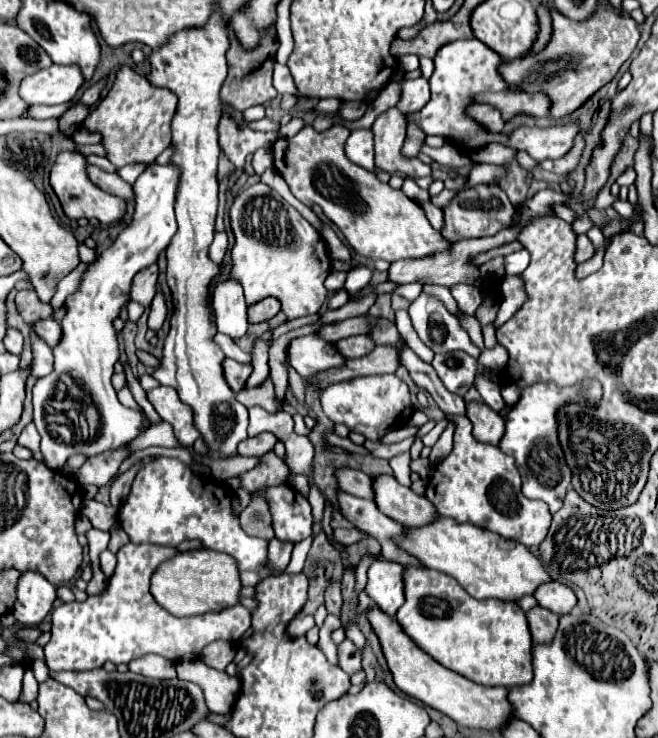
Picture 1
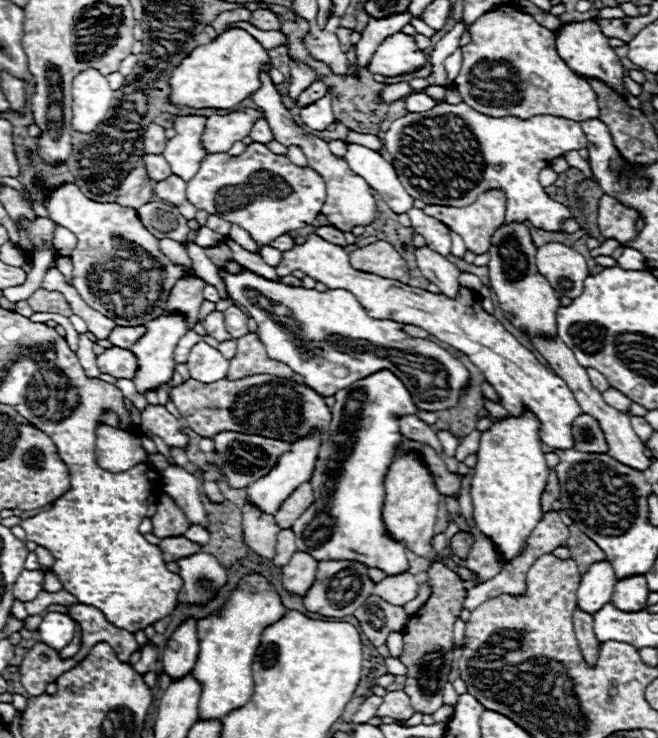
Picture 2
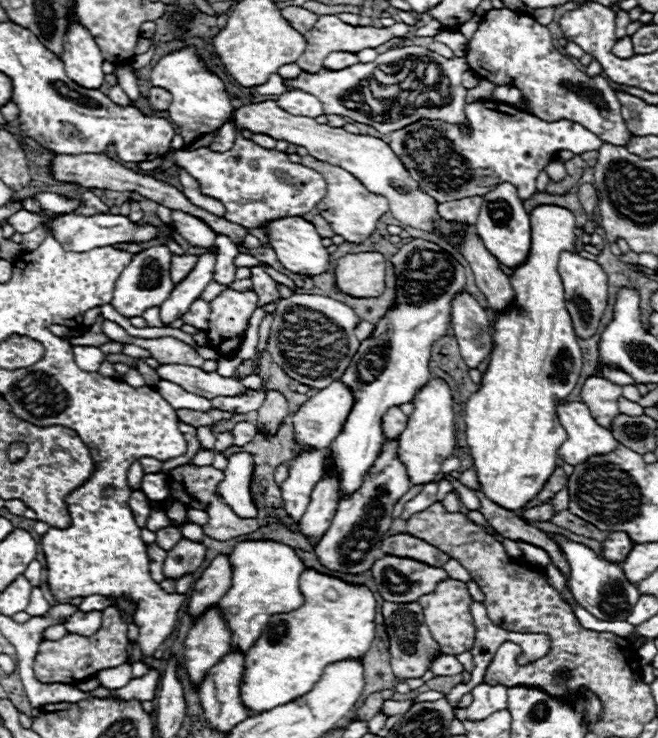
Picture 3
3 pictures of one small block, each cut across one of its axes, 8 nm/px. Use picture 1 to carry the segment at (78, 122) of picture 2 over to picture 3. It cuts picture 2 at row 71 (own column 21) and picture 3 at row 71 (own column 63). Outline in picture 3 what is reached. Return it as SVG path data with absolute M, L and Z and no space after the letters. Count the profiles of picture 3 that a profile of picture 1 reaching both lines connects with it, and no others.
M72 24L64 40L62 62L66 68L66 76L82 88L100 90L100 86L104 84L104 58L92 34L88 34L88 30L84 30L80 24Z

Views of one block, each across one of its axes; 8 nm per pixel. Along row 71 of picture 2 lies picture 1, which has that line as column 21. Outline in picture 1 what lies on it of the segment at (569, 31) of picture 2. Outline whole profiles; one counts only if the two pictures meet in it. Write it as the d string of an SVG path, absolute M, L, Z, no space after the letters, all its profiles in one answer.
M26 570L20 574L14 602L14 618L20 624L36 626L46 618L56 600L56 588L38 572Z

